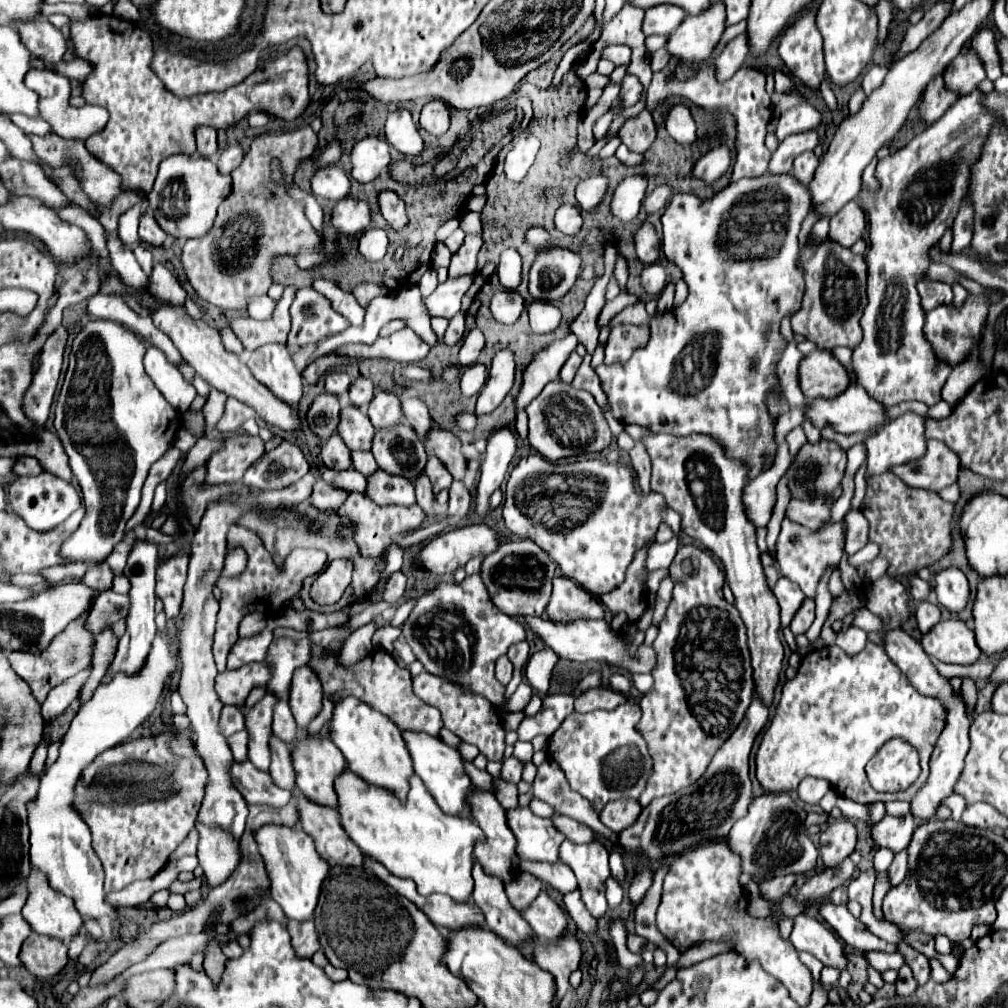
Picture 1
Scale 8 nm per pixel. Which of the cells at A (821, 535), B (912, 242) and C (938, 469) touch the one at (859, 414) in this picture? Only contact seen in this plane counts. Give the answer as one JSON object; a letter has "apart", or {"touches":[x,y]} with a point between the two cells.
{"A":"apart","B":{"touches":[868,393]},"C":"apart"}

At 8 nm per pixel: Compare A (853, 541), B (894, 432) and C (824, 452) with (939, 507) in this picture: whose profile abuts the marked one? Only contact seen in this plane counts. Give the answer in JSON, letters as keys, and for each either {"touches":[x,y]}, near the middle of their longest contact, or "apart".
{"A":{"touches":[867,521]},"B":{"touches":[878,475]},"C":"apart"}

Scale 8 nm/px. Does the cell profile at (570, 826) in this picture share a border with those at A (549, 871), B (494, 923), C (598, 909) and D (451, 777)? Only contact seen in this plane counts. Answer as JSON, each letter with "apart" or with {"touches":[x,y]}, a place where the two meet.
{"A":"apart","B":"apart","C":{"touches":[579,843]},"D":"apart"}

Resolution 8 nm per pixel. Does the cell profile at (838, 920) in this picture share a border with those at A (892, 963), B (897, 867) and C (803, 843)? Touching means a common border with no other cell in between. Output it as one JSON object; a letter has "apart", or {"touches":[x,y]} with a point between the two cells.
{"A":{"touches":[879,950]},"B":"apart","C":"apart"}

